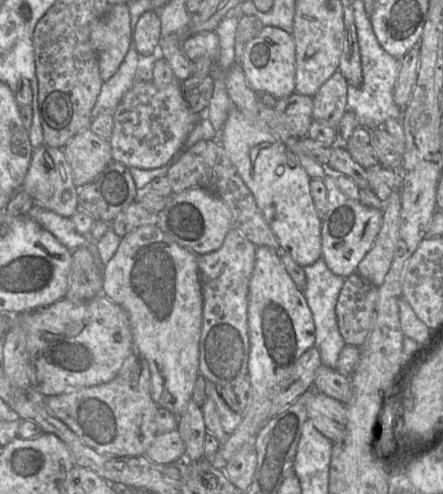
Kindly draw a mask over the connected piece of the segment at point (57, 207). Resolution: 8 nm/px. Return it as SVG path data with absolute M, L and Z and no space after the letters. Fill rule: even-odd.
M42 145L35 148L32 161L21 190L26 192L34 201L34 206L50 210L63 217L71 218L78 210L78 187L74 183L73 170L67 161L63 149ZM48 153L53 160L53 167L49 167L45 159Z

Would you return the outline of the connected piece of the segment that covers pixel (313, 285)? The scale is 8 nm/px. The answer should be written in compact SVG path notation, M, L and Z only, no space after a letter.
M321 257L315 263L303 269L306 276L304 296L315 324L314 347L319 351L322 365L336 369L339 355L346 345L339 332L335 311L340 291L345 283L345 278L335 275Z

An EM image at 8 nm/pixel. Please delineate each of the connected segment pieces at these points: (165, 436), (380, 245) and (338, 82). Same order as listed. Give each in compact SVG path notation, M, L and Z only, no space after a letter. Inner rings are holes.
M177 429L158 434L144 456L155 464L176 464L186 460L185 443Z
M400 190L391 193L384 203L383 220L373 247L358 264L357 273L380 287L390 270L398 241L401 212Z
M335 72L313 96L313 120L337 128L347 111L347 93L347 80L341 72Z

